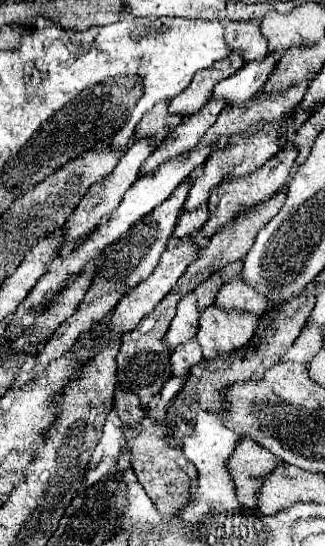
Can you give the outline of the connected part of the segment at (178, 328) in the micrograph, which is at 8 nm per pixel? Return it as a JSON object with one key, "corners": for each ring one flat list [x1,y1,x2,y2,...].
{"corners":[[194,293,184,295,182,301,178,303,176,317,172,319,172,325,170,325,168,335,166,335,166,343,168,343,170,351,174,351,176,345,180,345,196,335,198,317,200,317,200,313,196,309,196,295]]}

